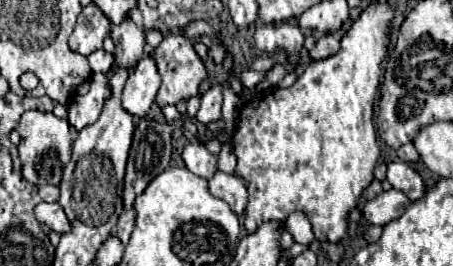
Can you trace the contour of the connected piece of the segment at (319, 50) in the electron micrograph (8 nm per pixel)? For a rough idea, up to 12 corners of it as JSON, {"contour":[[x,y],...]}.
{"contour":[[333,35],[317,39],[311,59],[319,61],[339,51]]}

